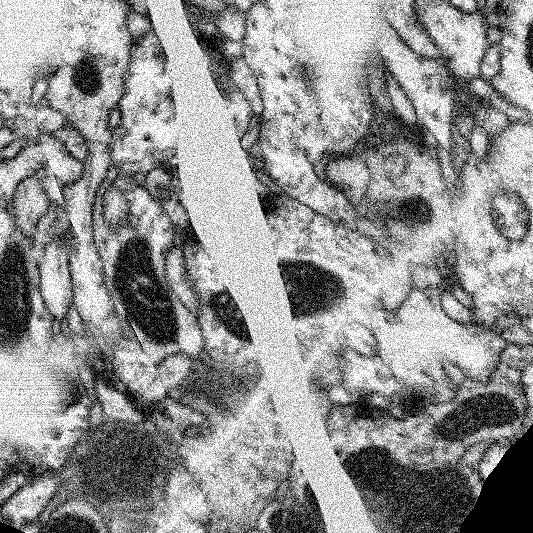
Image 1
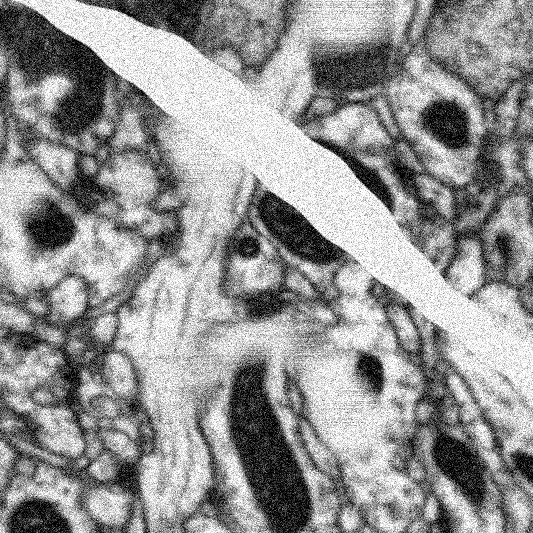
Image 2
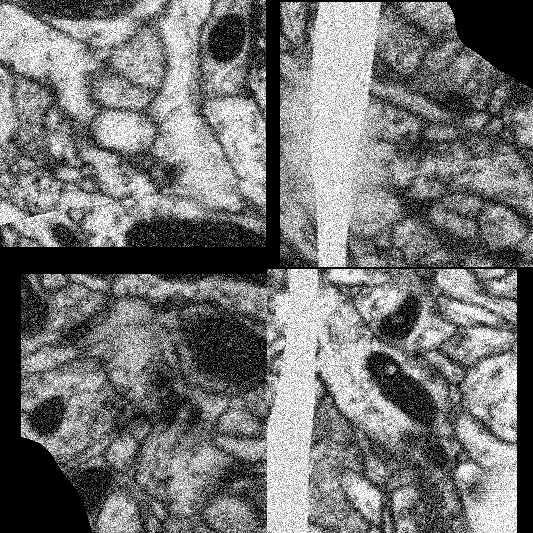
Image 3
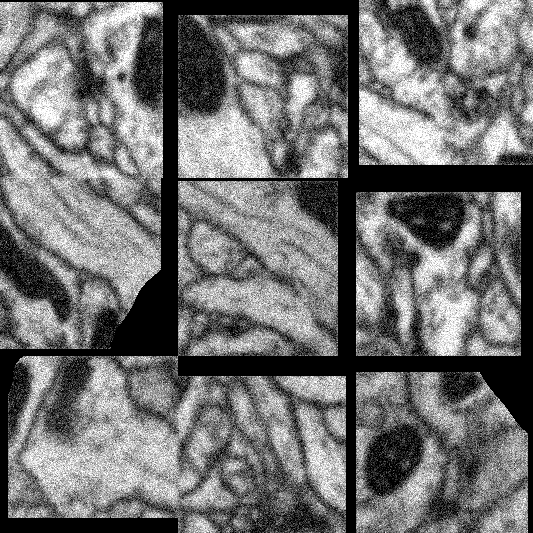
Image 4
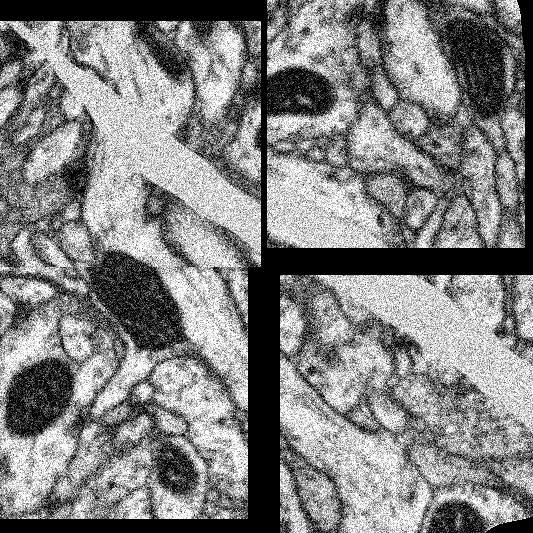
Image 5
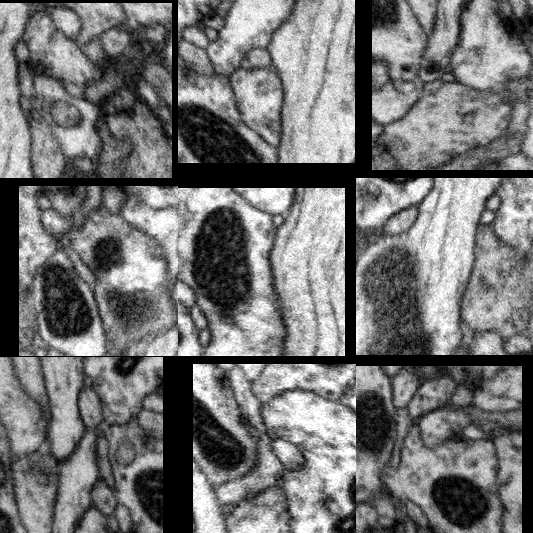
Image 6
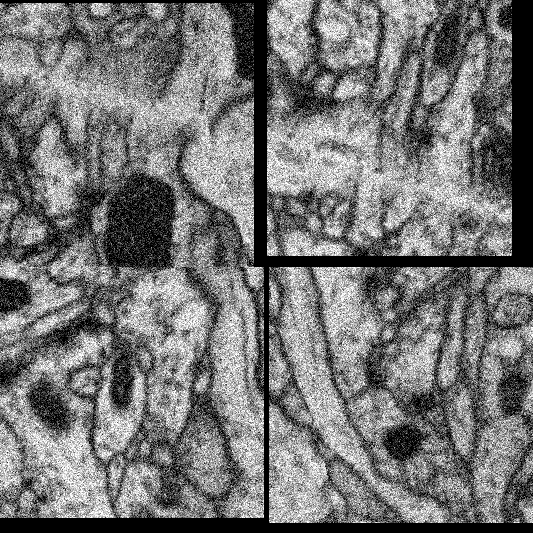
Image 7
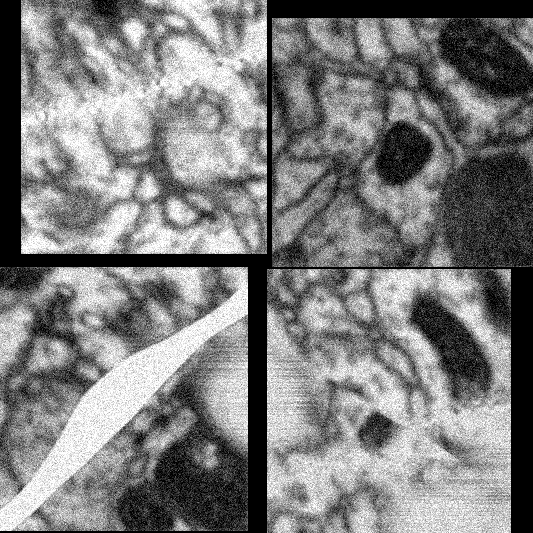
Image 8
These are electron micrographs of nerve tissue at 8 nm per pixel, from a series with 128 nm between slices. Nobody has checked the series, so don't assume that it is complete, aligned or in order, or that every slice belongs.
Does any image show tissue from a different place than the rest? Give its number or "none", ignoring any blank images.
none

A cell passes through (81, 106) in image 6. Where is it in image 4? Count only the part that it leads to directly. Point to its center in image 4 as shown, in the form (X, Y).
(301, 89)

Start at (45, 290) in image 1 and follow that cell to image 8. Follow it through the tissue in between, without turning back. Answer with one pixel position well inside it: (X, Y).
(374, 48)

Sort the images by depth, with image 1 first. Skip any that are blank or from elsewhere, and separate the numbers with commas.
1, 8, 2, 6, 4, 5, 7, 3

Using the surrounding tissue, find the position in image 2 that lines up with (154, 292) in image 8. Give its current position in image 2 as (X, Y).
(62, 217)

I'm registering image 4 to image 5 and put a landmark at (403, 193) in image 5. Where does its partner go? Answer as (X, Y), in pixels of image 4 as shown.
(132, 159)

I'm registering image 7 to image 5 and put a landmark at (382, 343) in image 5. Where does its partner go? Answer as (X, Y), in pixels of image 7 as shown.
(354, 355)

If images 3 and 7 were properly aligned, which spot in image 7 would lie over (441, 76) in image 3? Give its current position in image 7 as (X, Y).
(505, 293)

